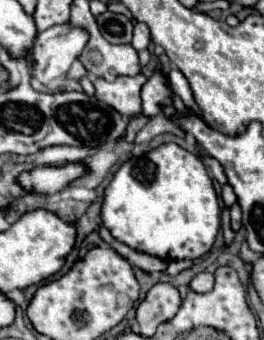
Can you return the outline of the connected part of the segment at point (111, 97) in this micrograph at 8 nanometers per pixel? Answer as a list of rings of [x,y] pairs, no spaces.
[[[144,74],[136,76],[118,76],[114,82],[98,78],[94,82],[96,86],[96,98],[104,104],[112,106],[116,112],[120,112],[126,118],[140,116],[142,112],[142,100],[140,90],[146,84]]]

